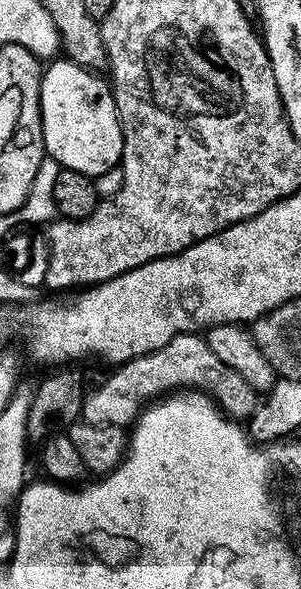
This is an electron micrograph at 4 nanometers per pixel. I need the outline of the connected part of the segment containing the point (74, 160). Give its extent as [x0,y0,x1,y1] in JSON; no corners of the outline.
[41,59,123,179]

